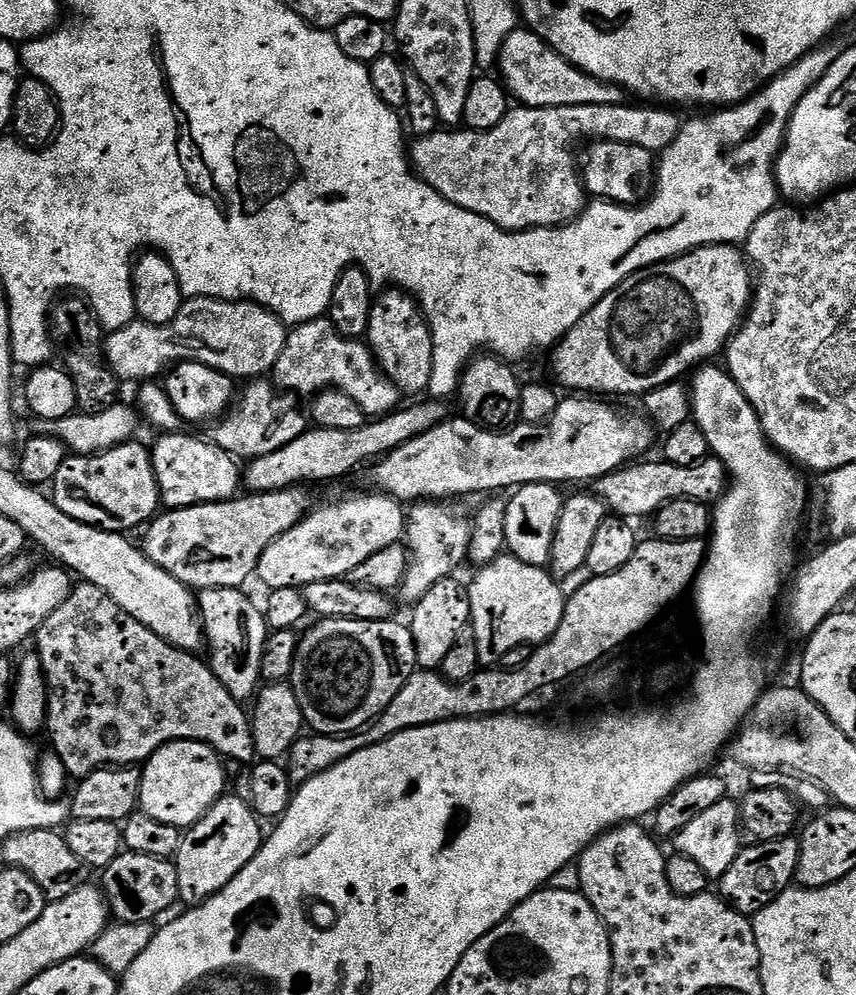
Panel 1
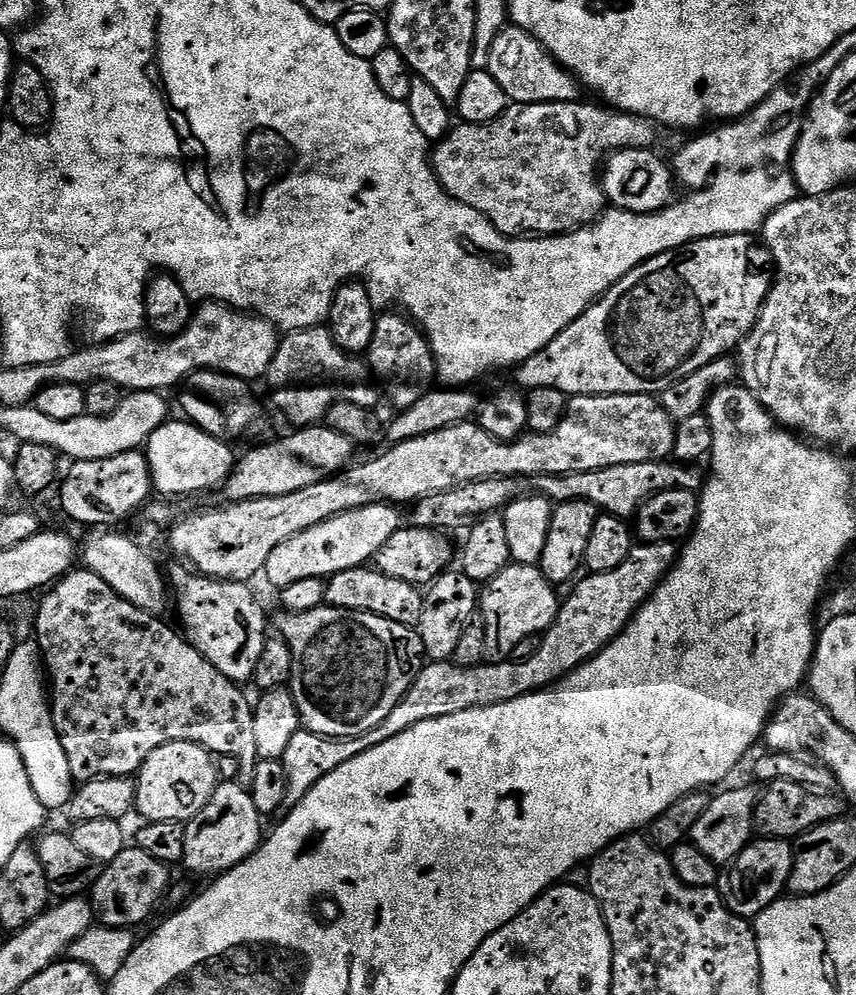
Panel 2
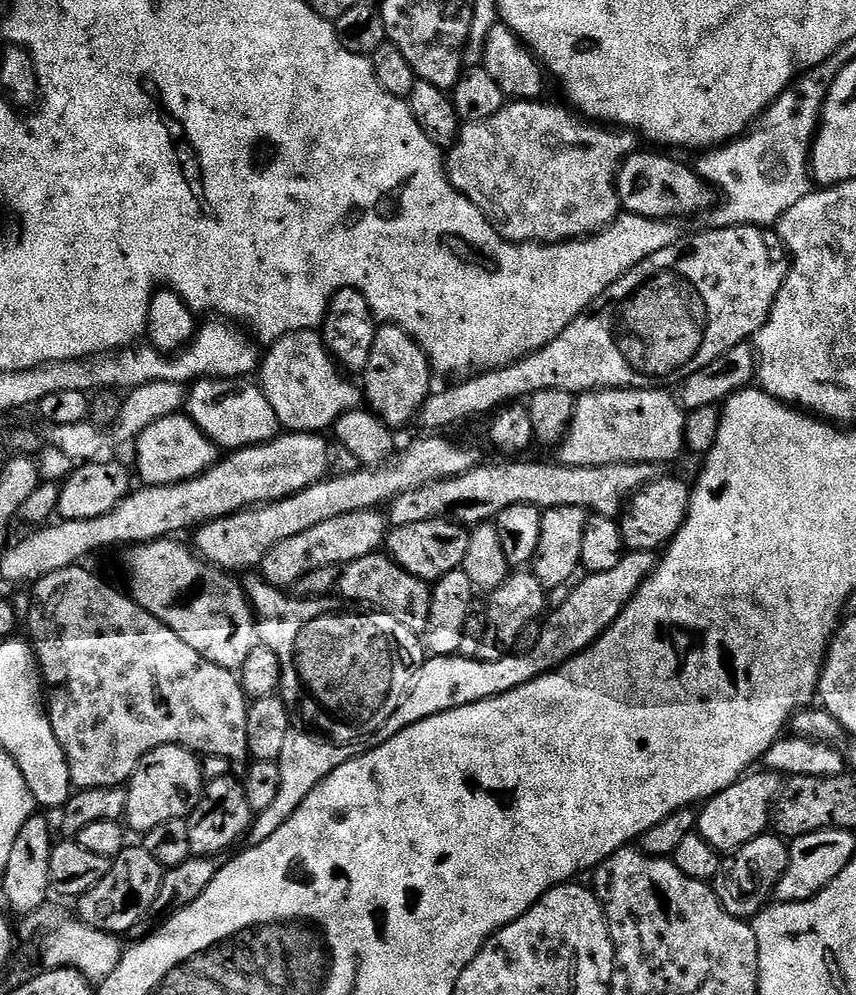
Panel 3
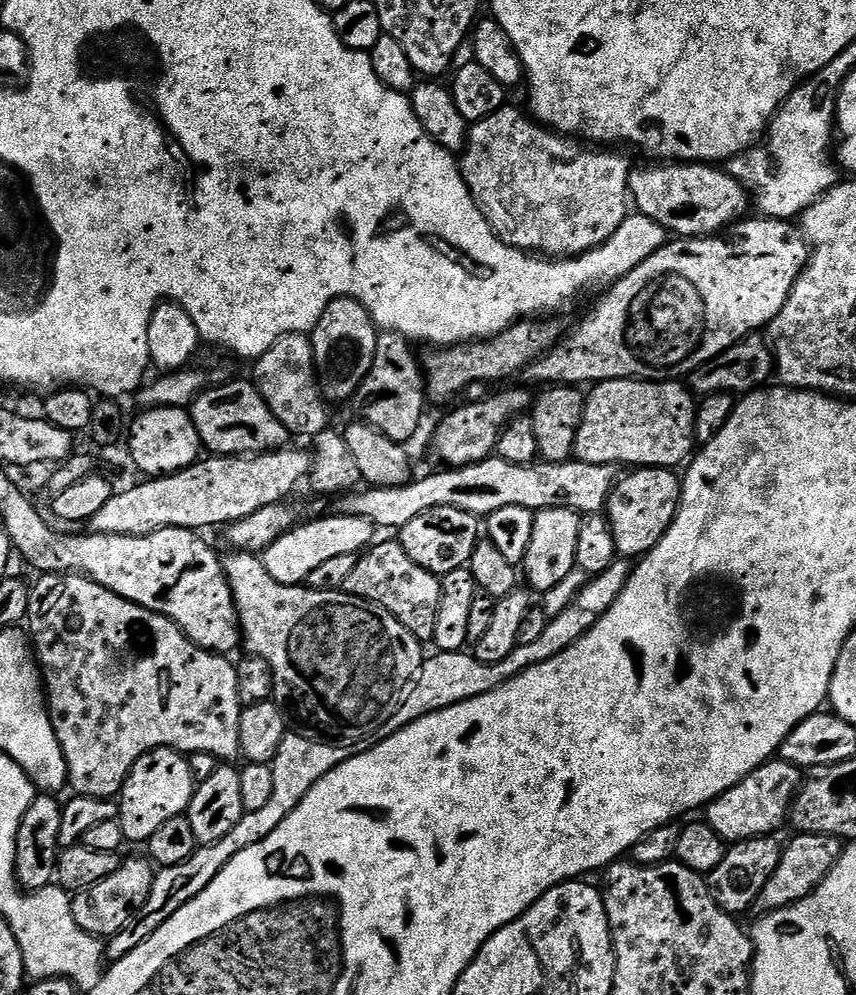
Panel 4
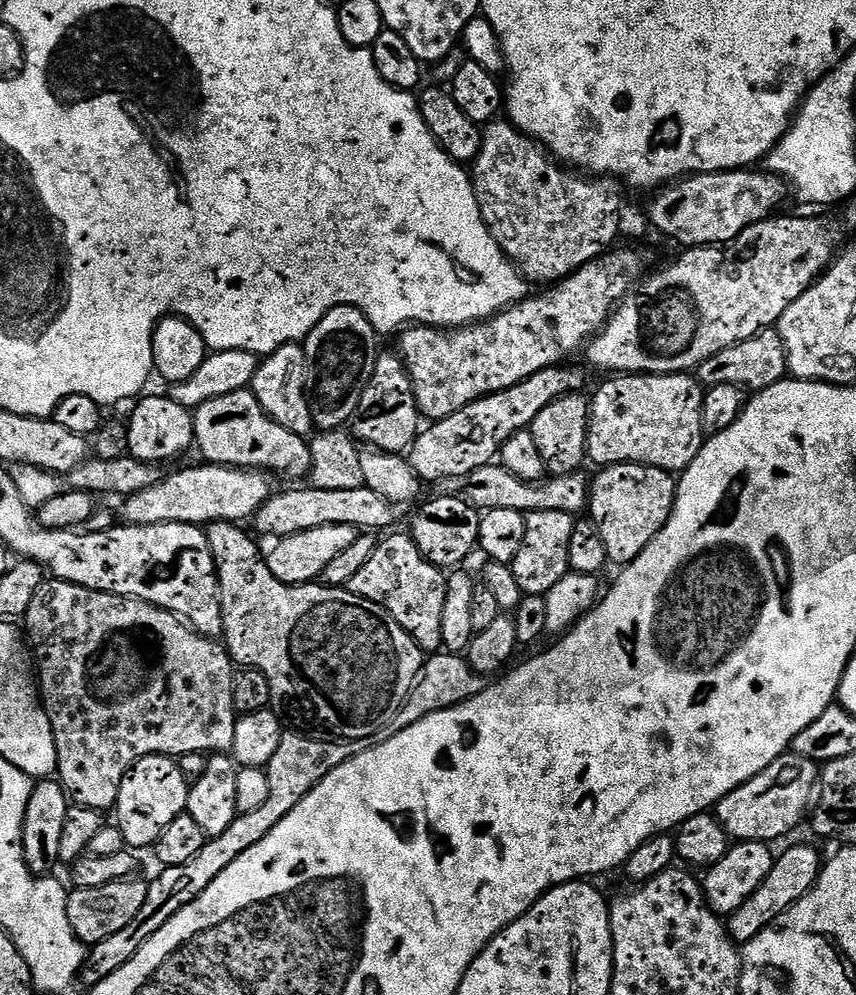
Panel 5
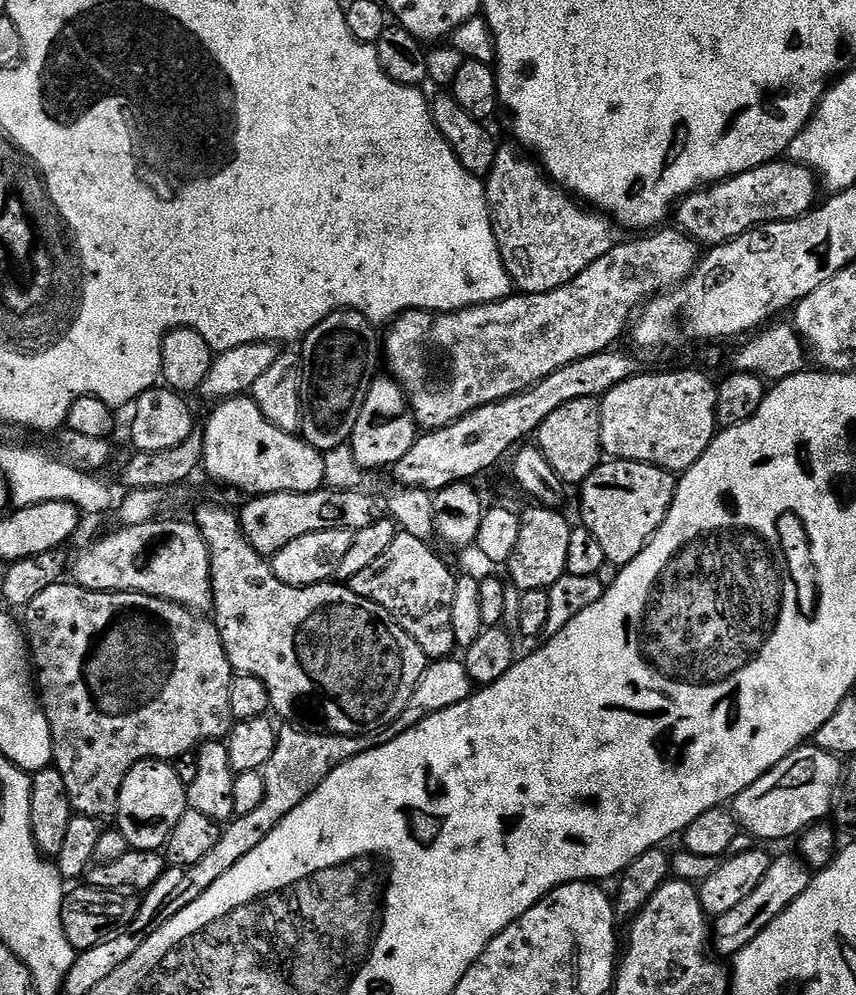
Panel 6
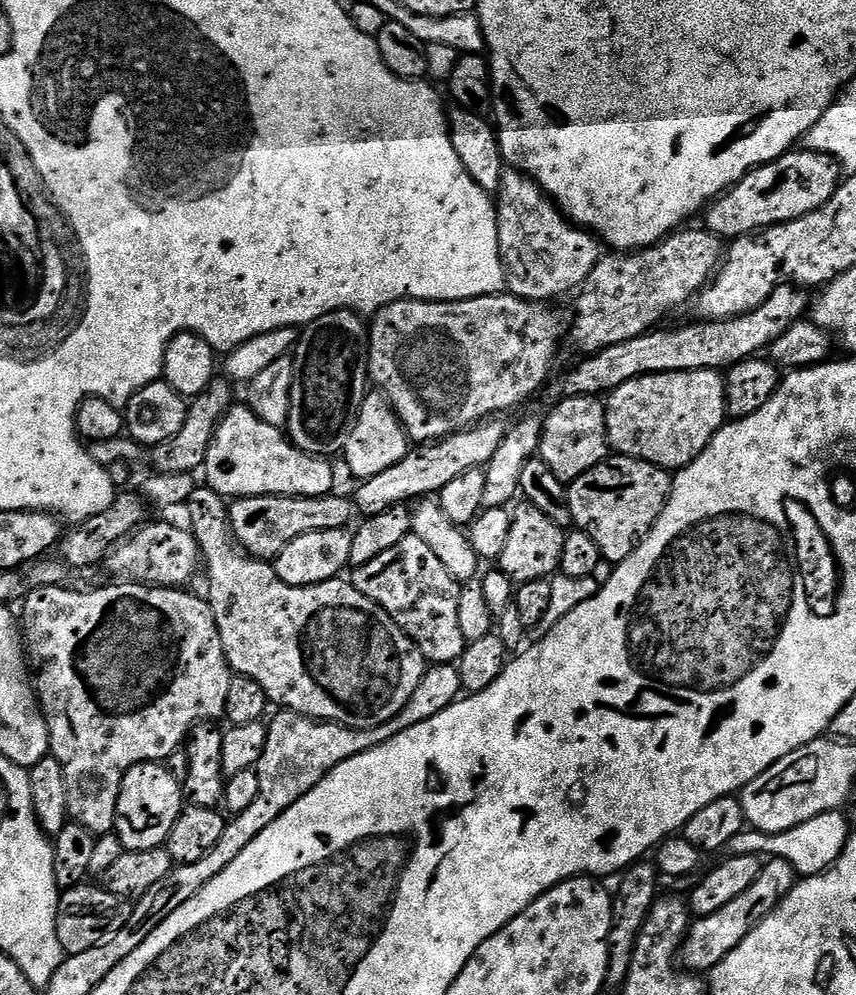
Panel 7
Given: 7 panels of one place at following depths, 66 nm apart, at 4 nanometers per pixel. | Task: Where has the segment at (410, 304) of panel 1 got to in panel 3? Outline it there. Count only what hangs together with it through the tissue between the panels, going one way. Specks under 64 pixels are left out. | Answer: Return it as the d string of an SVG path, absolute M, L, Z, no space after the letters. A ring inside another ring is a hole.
M385 323L377 327L370 362L362 376L362 396L381 422L393 430L406 427L411 420L413 423L433 391L432 379L434 373L428 355L420 349L413 336L396 324Z

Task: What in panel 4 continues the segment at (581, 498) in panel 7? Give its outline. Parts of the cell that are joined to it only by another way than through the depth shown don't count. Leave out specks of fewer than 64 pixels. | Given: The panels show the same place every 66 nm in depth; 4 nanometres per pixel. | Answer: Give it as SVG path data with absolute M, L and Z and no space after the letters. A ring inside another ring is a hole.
M637 467L629 476L621 475L608 496L606 515L610 530L614 534L614 546L624 558L642 558L666 534L666 530L676 521L676 511L680 508L682 480L670 468Z

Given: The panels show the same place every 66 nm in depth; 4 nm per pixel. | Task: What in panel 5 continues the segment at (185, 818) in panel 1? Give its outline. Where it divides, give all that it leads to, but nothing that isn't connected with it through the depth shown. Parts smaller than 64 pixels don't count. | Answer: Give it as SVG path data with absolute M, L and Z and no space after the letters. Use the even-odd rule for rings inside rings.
M147 756L139 760L126 778L122 778L122 790L118 790L114 809L114 824L119 828L125 845L132 850L151 849L162 830L166 830L166 826L187 809L189 787L173 757Z

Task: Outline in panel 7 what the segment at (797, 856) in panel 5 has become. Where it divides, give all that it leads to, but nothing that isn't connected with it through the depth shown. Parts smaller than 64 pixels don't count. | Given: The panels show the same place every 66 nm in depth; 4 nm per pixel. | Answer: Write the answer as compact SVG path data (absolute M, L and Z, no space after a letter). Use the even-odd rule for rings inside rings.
M768 858L760 865L758 882L754 886L749 886L738 898L731 900L727 906L722 906L709 916L701 916L691 921L688 936L684 939L684 947L680 949L679 959L683 967L689 972L697 974L708 974L730 950L734 950L758 926L766 919L772 911L790 894L790 890L798 883L798 875L794 866L790 862L782 859Z

